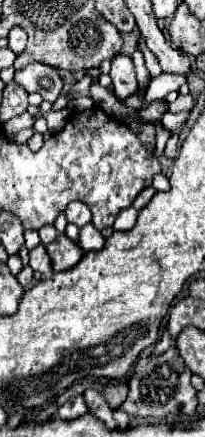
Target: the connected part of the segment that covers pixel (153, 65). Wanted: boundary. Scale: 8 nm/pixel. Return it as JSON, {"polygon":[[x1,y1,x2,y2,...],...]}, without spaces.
{"polygon":[[143,39,139,41,139,49,143,51,143,55,145,55,145,63,147,63,147,69,149,69,149,73,151,73,151,77,157,77,157,75,161,75,163,73,163,69,161,69,161,65,159,65,159,61,157,61,157,57,143,45]]}

